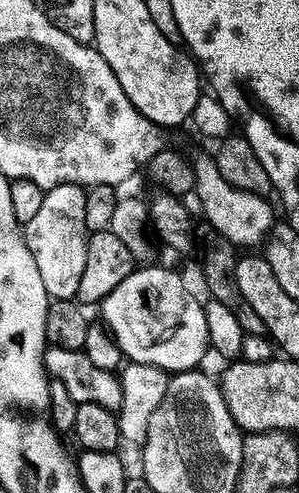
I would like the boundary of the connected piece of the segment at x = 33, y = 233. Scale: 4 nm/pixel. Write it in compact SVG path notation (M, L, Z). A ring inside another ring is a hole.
M60 182L44 193L41 208L34 214L33 220L22 227L23 239L29 252L33 252L48 299L69 300L75 298L81 288L89 237L85 224L86 198L87 190L76 182Z

